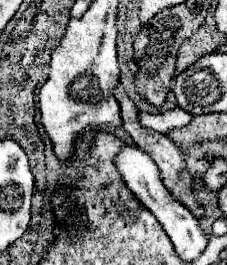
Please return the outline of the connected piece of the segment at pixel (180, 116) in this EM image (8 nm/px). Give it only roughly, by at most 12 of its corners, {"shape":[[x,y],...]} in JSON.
{"shape":[[176,107],[158,115],[140,113],[140,123],[158,133],[186,127],[192,115]]}

